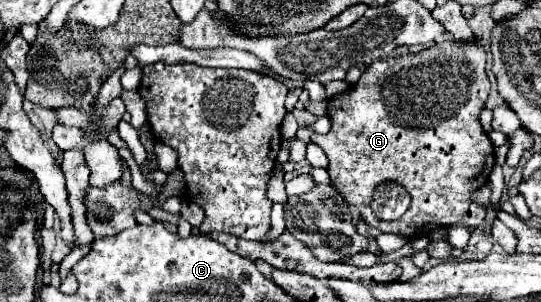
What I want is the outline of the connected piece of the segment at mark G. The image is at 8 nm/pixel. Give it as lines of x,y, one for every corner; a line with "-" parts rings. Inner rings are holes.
440,42
440,44
436,44
432,48
426,48
422,52
416,52
416,54
402,54
402,56
396,56
396,58
374,60
354,86
348,86
344,92
340,92
338,96
328,100
328,118
332,122
332,130
324,136
322,134
312,134
312,142
318,144
328,156
330,184
336,188
336,192
344,198
344,202
348,206
356,206
360,210
360,216
368,226
374,226
380,232
394,232
394,234
402,234
406,238
418,238
418,236
428,236
434,228
454,226
458,222
464,222
470,228
478,228
478,226
484,224
486,210
482,206
478,206
476,202
472,202
472,198
470,198
474,190
478,190
480,186
484,186
488,182
488,176
490,176
492,166
496,162
494,160
494,146
492,146
488,134
482,130
482,126
478,122
478,110
484,110
484,104
488,100
488,92
490,92
490,80
484,72
484,64
486,64
486,52
480,46
480,42
464,42
464,44
460,44
460,42
-
384,182
402,184
408,190
408,194
412,196
412,204
410,204
408,212
402,218
392,220
392,222
384,222
384,220
376,218
376,214
370,208
372,192
376,190
376,186
380,186

